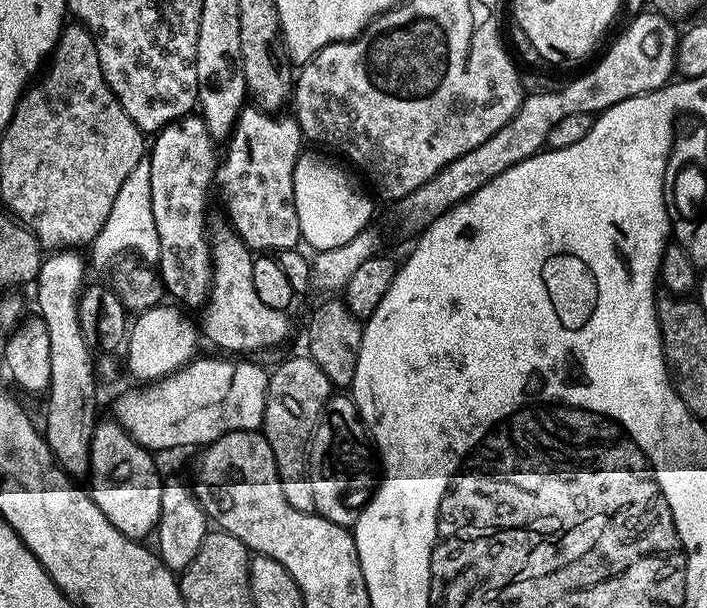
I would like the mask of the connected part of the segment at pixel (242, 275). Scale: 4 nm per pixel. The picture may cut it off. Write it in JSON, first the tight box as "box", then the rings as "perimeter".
{"box":[202,226,288,354],"perimeter":[[[223,226],[210,236],[210,267],[212,287],[208,289],[208,303],[203,305],[202,336],[212,344],[225,348],[228,354],[254,354],[272,348],[288,336],[287,311],[270,310],[258,299],[254,290],[253,249],[231,227]]]}

